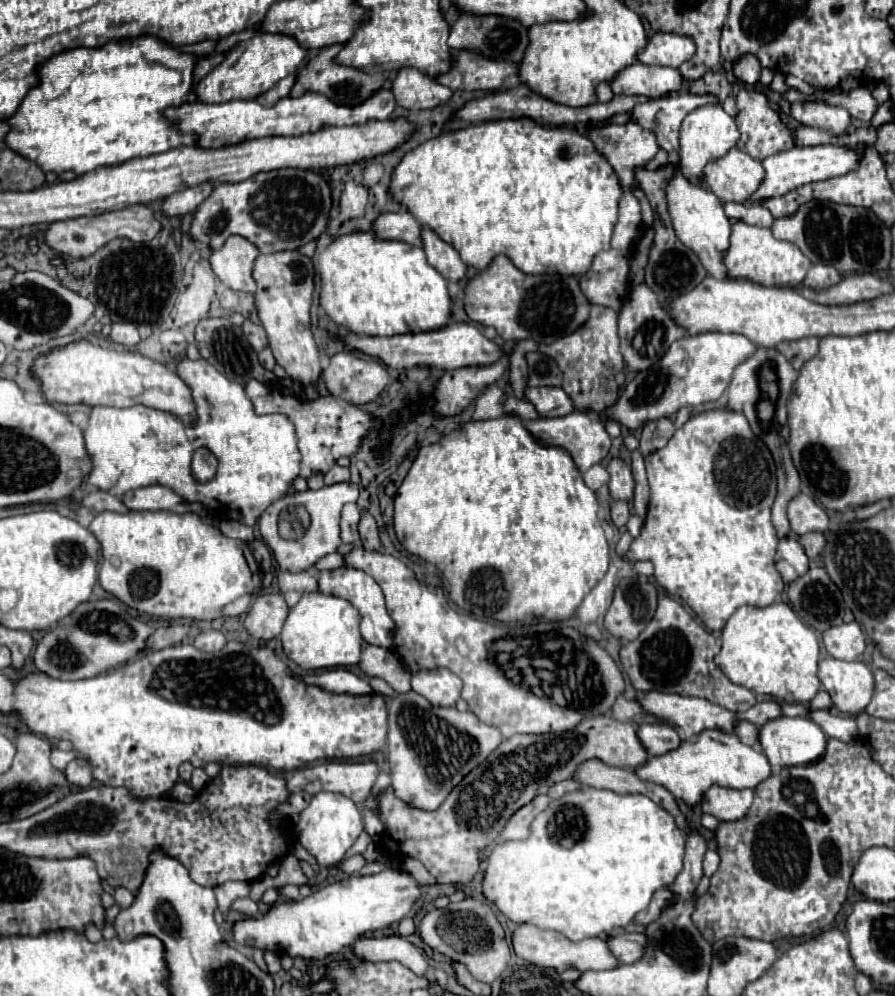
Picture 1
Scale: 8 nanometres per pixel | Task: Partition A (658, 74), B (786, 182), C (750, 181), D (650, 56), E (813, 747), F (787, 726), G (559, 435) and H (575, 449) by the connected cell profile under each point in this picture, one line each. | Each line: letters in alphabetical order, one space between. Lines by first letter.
A
B
C
D
E F
G H

